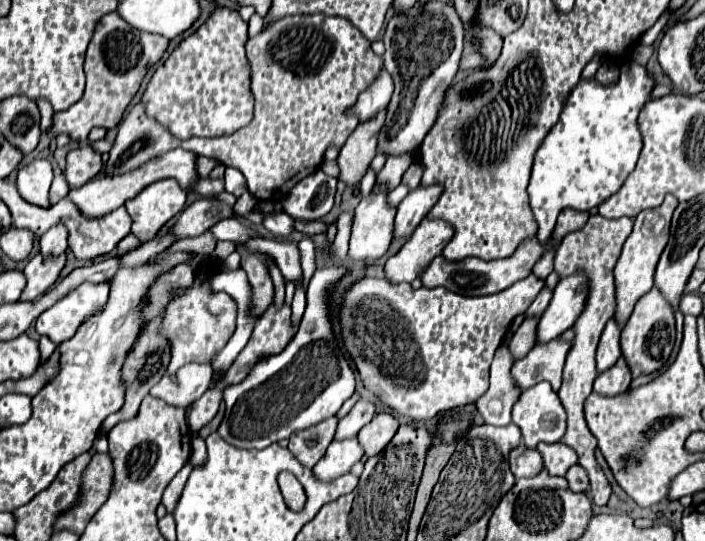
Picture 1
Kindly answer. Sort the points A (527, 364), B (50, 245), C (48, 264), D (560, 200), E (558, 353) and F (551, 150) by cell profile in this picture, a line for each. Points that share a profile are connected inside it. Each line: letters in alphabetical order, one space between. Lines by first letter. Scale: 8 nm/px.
A E
B
C
D F

